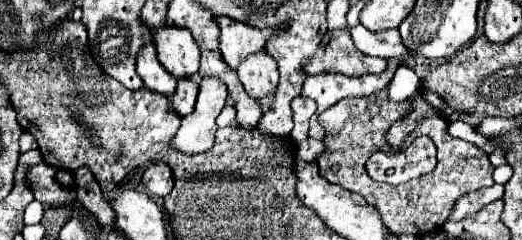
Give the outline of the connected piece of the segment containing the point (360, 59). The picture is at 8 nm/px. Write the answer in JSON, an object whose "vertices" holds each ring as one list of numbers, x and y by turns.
{"vertices":[[349,30,327,32,323,36,323,44,315,58,305,66,305,72,333,72,345,76,365,76,365,74,381,74,387,68,387,60,373,58,359,52,353,46]]}

